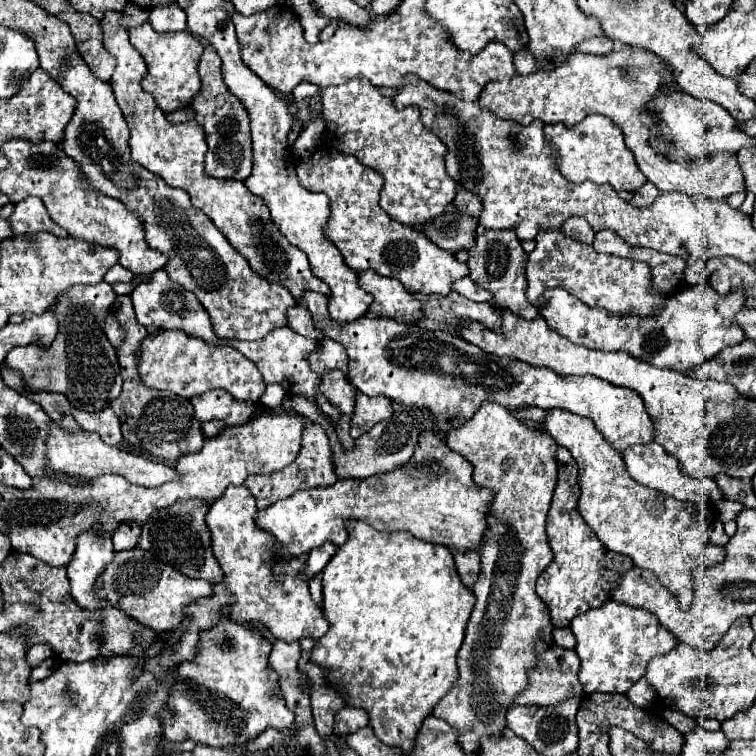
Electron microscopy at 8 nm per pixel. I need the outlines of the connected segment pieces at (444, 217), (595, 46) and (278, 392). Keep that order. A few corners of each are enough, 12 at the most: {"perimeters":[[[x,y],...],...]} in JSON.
{"perimeters":[[[450,203],[434,221],[420,225],[440,249],[456,255],[474,247],[476,217]],[[592,37],[576,45],[574,53],[606,55],[614,51],[608,37]],[[266,385],[260,403],[268,409],[280,407],[284,389],[280,385]]]}

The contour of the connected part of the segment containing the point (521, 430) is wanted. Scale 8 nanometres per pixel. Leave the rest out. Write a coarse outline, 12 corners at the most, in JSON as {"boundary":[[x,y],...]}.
{"boundary":[[496,403],[446,435],[490,489],[460,677],[464,753],[552,643],[536,579],[556,441]]}

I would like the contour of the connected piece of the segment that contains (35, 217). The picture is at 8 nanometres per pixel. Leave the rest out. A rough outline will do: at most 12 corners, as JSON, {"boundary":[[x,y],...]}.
{"boundary":[[38,197],[16,203],[8,217],[14,235],[68,237]]}

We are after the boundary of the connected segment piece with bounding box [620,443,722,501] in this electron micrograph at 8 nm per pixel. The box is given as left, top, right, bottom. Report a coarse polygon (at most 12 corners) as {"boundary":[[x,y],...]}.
{"boundary":[[658,443],[620,451],[642,485],[680,501],[720,499],[712,477],[692,479]]}

